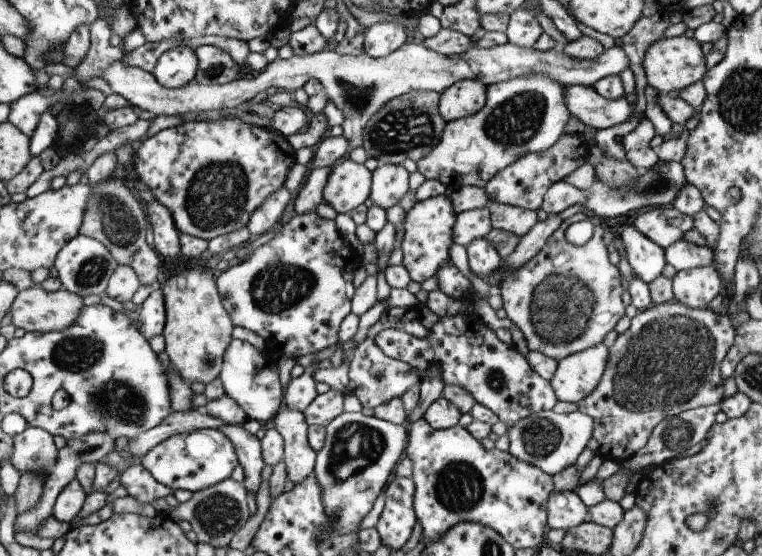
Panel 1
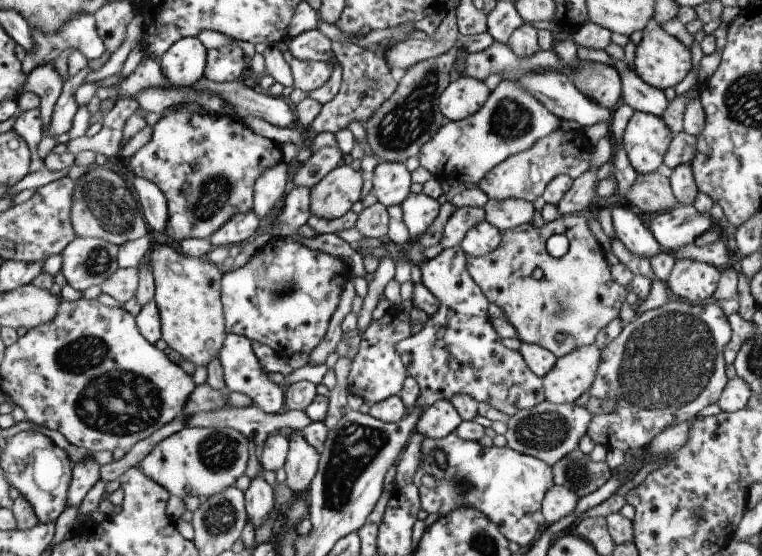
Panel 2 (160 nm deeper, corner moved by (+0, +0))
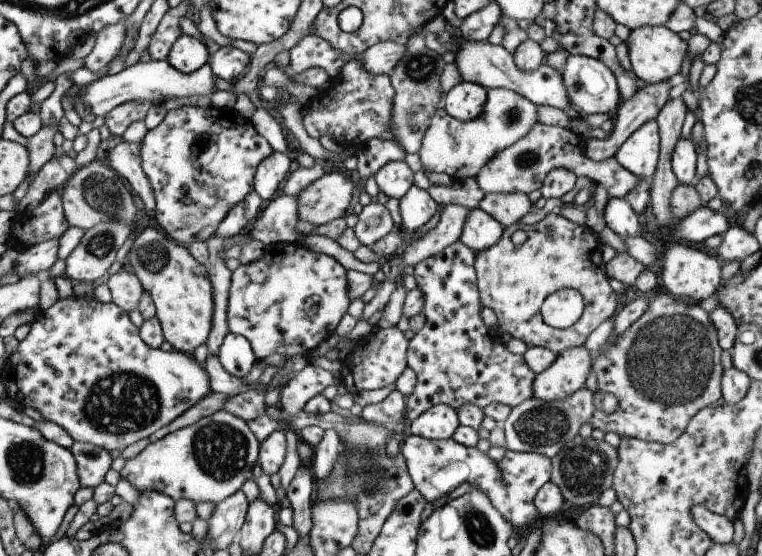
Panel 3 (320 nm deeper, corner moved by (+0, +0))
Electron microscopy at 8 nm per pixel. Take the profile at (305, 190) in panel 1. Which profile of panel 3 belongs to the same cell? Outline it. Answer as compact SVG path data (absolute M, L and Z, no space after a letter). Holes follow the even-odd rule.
M287 195L277 196L265 202L257 218L246 230L252 239L259 240L265 246L275 243L293 243L299 234L294 230L298 220L294 197Z

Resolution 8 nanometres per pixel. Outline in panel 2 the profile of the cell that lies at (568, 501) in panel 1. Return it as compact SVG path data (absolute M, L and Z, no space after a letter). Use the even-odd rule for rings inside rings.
M551 485L543 495L541 512L545 522L551 524L574 511L577 502L576 494L561 485Z

